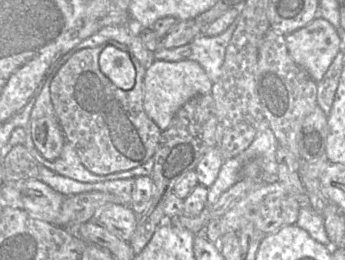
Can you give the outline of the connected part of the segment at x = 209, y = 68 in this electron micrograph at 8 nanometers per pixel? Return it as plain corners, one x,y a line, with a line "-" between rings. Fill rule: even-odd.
239,16
226,31
218,36
210,37
201,34
190,43
177,47
177,49
186,48
184,49
184,61
192,60
199,63
212,83
216,83
221,76
221,67
224,62
226,49
238,21

